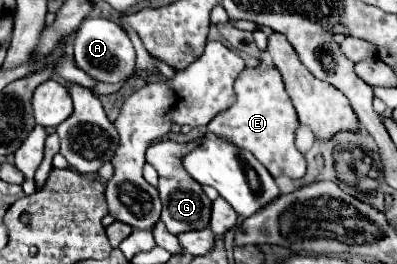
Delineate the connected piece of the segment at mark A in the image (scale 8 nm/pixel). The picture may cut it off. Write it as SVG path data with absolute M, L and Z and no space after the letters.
M87 17L75 31L73 51L75 51L75 63L83 71L87 71L91 77L103 83L119 83L127 79L135 67L135 49L133 49L131 39L115 21L109 21L109 19Z

